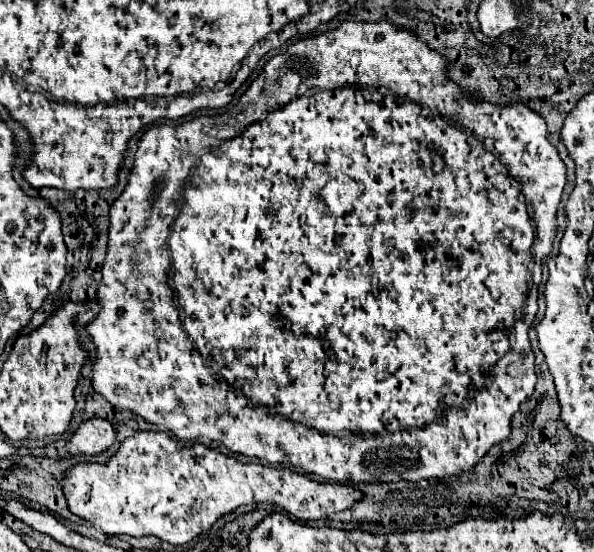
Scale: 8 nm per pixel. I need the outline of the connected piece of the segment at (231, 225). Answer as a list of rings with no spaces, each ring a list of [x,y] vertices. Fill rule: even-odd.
[[[346,20],[334,30],[322,32],[316,38],[298,40],[298,42],[290,44],[286,50],[270,56],[268,62],[264,64],[264,68],[260,70],[260,74],[252,80],[250,88],[240,96],[240,100],[232,112],[224,112],[218,116],[198,116],[190,122],[179,125],[153,125],[140,138],[138,150],[134,156],[134,168],[128,178],[128,186],[124,188],[124,192],[112,204],[112,210],[110,210],[108,254],[106,254],[106,262],[102,268],[104,278],[98,286],[100,314],[86,326],[86,330],[92,336],[92,342],[96,346],[96,352],[98,352],[98,358],[94,360],[94,368],[92,368],[94,390],[100,392],[112,406],[132,410],[136,416],[142,416],[146,422],[156,424],[162,430],[168,430],[178,440],[222,442],[228,450],[244,454],[248,458],[263,460],[275,466],[296,466],[308,474],[316,474],[328,482],[340,482],[340,484],[398,482],[398,480],[416,482],[422,478],[452,476],[452,474],[458,474],[464,470],[472,470],[494,444],[506,440],[510,436],[512,414],[520,408],[520,404],[528,396],[532,396],[534,384],[536,384],[535,356],[528,335],[534,316],[538,312],[538,286],[530,284],[530,288],[528,288],[530,244],[534,242],[534,228],[530,226],[530,218],[536,224],[534,256],[550,255],[554,236],[558,230],[558,222],[556,222],[558,206],[562,200],[562,190],[566,186],[566,166],[560,160],[556,146],[552,146],[548,142],[548,130],[546,130],[546,122],[542,120],[542,116],[538,116],[534,110],[530,110],[524,104],[514,104],[514,106],[474,104],[470,100],[470,96],[464,96],[464,92],[460,90],[458,84],[450,82],[446,70],[448,70],[448,60],[444,60],[442,56],[432,52],[426,44],[422,44],[414,36],[414,32],[394,28],[390,22],[370,24],[370,22]],[[354,88],[376,88],[376,90],[384,88],[384,90],[388,90],[396,96],[404,96],[404,98],[394,98],[390,94],[386,98],[380,92],[368,92],[368,96],[366,96],[366,90],[354,90]],[[454,124],[468,128],[478,140],[470,132],[462,132],[462,128],[454,128]],[[170,264],[172,264],[172,272],[174,272],[174,278],[172,278],[174,288],[178,292],[180,306],[184,308],[184,314],[186,314],[184,328],[182,328],[182,310],[174,302],[174,290],[168,286]],[[492,368],[494,368],[494,378],[486,384],[484,390],[480,390],[486,382],[486,376],[490,376]],[[476,390],[480,390],[480,392],[472,400],[466,400],[462,406],[458,406],[464,398],[468,398]],[[446,408],[452,408],[452,410],[446,416],[430,422],[432,418],[436,418],[436,414],[446,412]],[[344,430],[352,432],[352,434],[354,432],[362,432],[362,434],[342,436],[342,438],[326,436],[326,434],[340,434]]]

